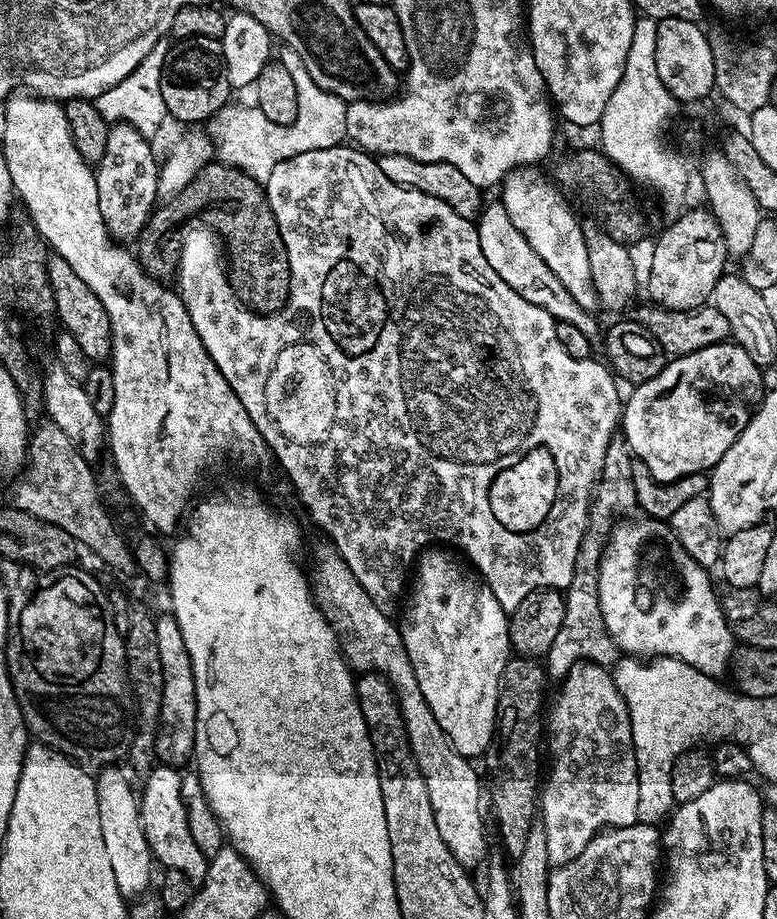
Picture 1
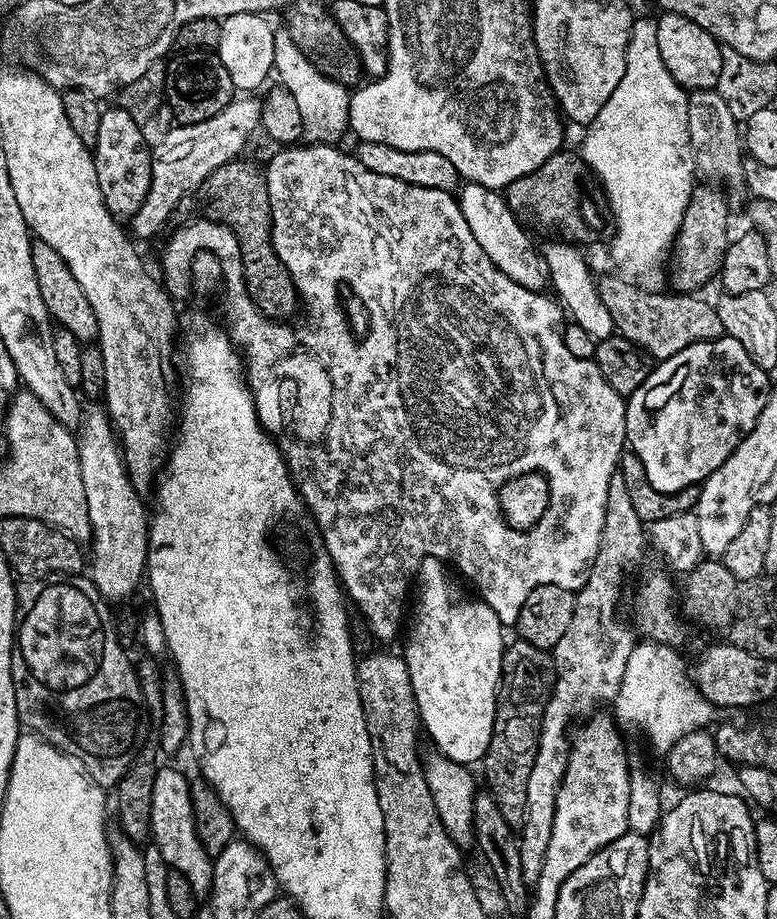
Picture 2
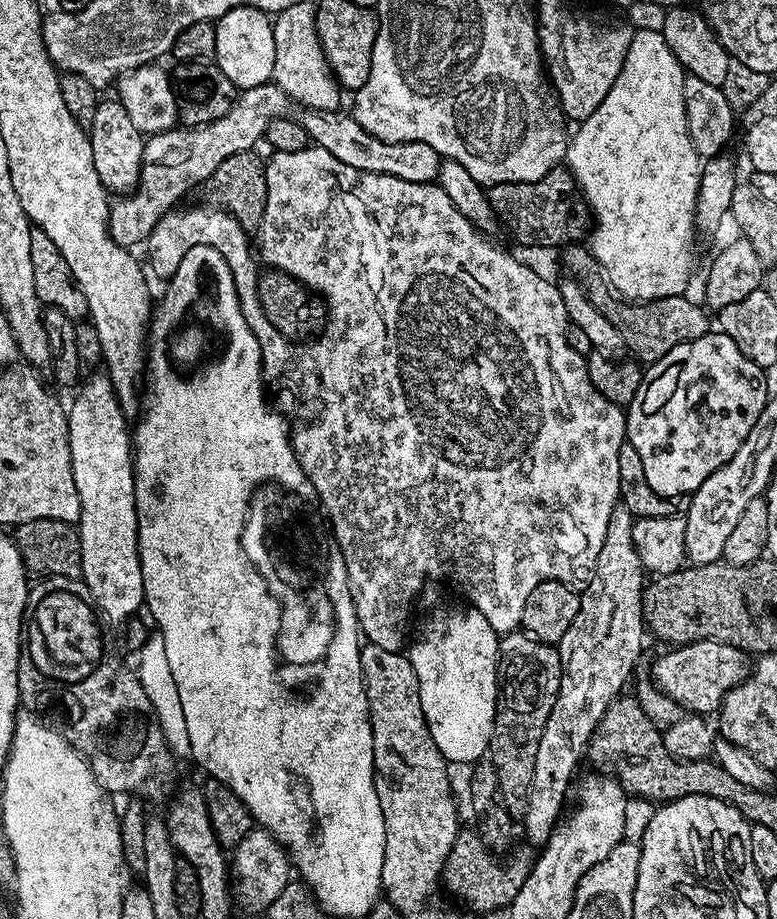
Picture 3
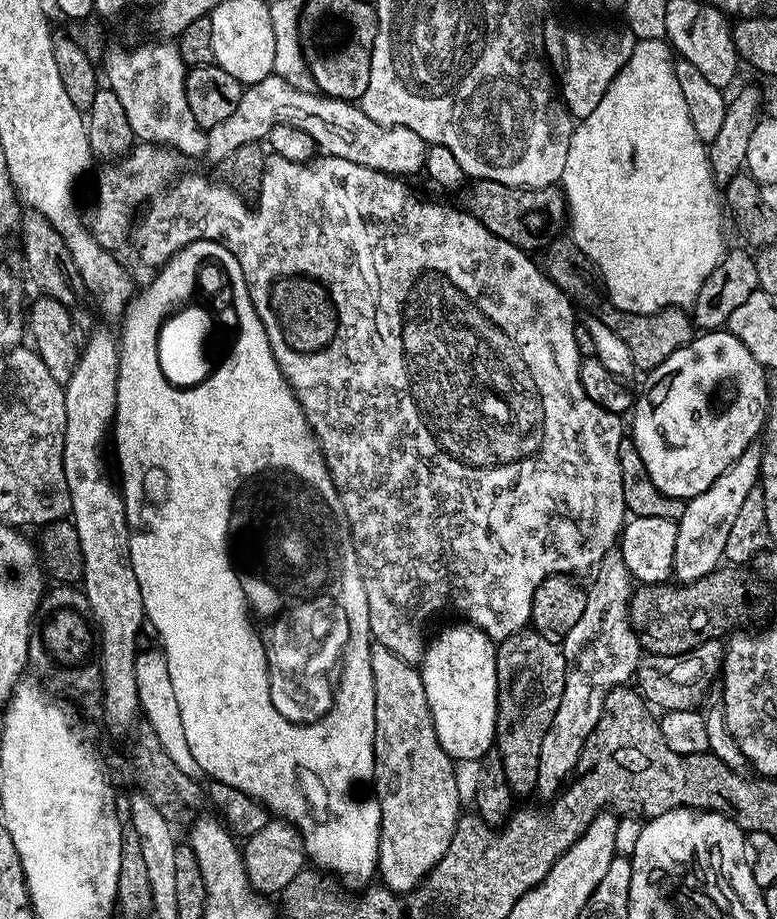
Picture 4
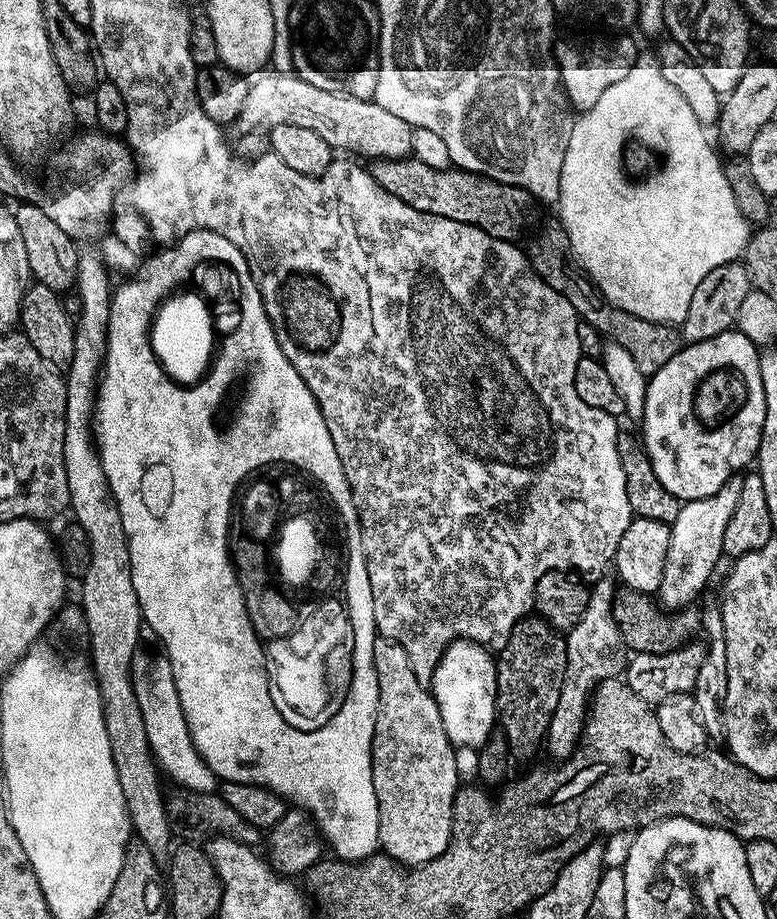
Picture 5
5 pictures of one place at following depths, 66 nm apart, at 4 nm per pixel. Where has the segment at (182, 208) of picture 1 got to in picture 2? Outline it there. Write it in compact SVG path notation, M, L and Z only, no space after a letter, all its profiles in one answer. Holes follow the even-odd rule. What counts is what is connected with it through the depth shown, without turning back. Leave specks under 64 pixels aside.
M237 158L218 166L218 170L204 180L202 193L212 200L211 219L224 224L236 235L244 266L244 287L252 303L269 321L284 322L287 316L296 312L296 284L273 247L272 211L265 169L244 159Z

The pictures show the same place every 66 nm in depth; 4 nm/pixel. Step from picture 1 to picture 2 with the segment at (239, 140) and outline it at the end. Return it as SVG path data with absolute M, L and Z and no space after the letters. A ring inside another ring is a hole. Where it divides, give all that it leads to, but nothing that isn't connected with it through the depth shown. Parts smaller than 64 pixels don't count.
M286 30L276 32L274 38L275 75L280 75L279 83L287 86L298 102L298 110L302 110L304 123L304 140L309 143L337 143L342 134L347 133L349 120L349 89L316 67L307 52L296 45L294 38Z

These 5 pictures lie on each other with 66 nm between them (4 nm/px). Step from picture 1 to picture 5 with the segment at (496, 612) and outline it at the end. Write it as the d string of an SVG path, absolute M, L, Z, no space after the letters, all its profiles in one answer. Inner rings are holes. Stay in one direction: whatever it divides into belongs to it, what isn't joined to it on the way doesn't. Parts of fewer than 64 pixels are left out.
M456 640L449 644L432 671L430 691L442 714L442 726L448 741L460 750L479 749L497 723L496 662L493 653L472 640Z

